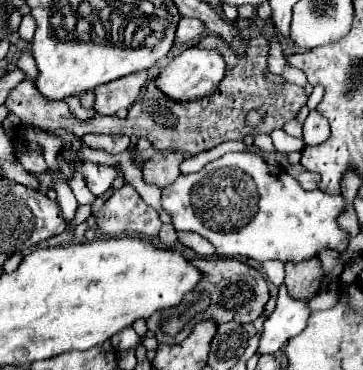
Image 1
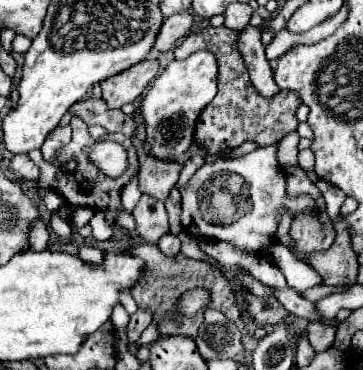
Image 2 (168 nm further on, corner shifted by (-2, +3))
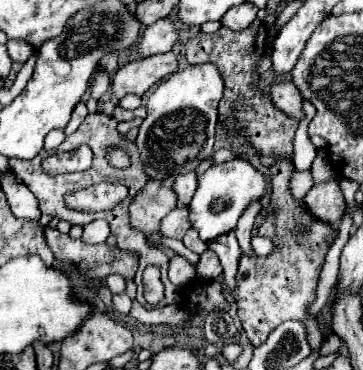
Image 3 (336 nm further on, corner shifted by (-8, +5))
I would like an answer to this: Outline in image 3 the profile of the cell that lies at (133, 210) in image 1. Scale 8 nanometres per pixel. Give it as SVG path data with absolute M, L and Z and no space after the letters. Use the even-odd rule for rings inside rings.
M176 208L172 210L160 224L160 232L168 238L176 238L180 240L184 236L184 232L190 228L190 222L186 218L186 208Z

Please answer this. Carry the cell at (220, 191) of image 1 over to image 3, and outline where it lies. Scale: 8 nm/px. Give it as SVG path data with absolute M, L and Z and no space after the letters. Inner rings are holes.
M236 158L224 164L212 164L204 174L198 176L198 190L192 202L188 204L190 224L200 232L202 242L210 242L216 236L234 230L240 216L244 214L244 208L248 208L248 204L256 200L262 200L266 190L268 180L248 160Z

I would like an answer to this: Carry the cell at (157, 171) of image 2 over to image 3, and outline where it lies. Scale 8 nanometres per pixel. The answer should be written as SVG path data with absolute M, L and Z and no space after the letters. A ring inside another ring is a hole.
M174 176L168 180L148 180L130 204L130 222L144 234L158 232L160 220L176 208Z

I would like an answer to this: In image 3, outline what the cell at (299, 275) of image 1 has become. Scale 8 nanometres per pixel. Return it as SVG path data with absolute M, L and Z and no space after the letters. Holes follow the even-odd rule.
M340 178L322 182L322 184L314 184L312 190L304 198L306 210L312 216L316 216L316 220L324 220L330 226L340 226L344 206L346 206L338 182Z

